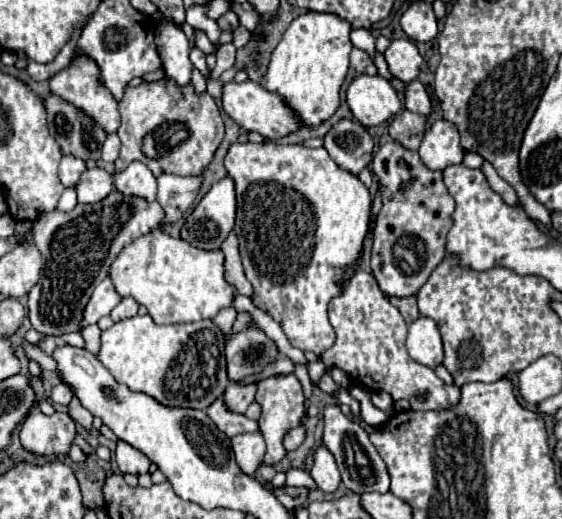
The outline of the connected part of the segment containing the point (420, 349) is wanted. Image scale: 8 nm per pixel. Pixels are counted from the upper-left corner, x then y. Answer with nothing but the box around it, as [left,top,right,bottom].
[407,318,443,368]

